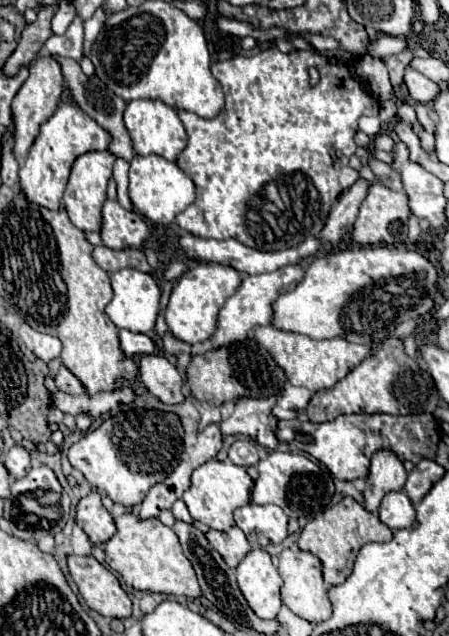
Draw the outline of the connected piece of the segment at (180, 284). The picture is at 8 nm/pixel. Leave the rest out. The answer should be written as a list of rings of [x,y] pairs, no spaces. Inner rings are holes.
[[[201,261],[195,267],[191,267],[187,273],[181,275],[181,279],[173,287],[173,293],[171,293],[167,311],[165,311],[169,331],[177,339],[187,341],[191,345],[211,337],[217,329],[219,309],[237,291],[237,287],[241,285],[241,279],[243,279],[241,273],[231,265]]]

